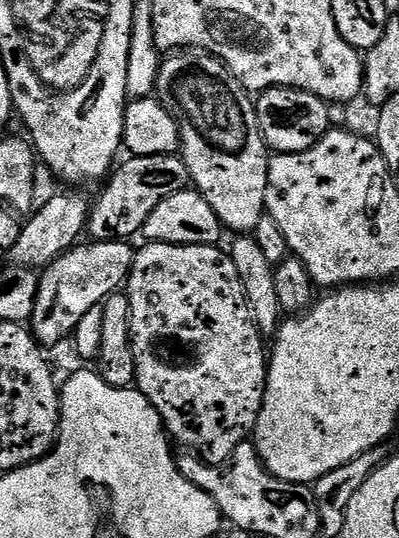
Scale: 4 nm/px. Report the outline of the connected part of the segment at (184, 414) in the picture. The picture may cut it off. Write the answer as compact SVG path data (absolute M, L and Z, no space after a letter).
M153 243L135 251L135 260L131 266L131 273L125 284L125 294L131 310L131 348L135 362L134 386L157 409L163 419L164 428L180 448L194 451L204 463L216 465L224 463L237 449L237 445L244 442L254 432L255 422L263 408L263 398L267 388L268 352L263 351L264 336L255 323L255 315L251 311L249 301L245 297L245 289L237 277L237 265L233 265L230 254L226 250L218 251L218 246L202 247L201 245L181 245L180 243Z

